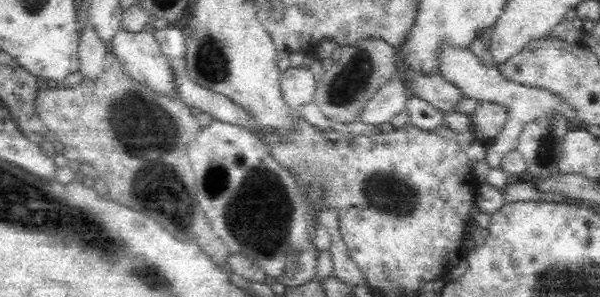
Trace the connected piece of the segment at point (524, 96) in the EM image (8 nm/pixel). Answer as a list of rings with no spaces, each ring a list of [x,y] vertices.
[[[442,37],[436,41],[432,49],[431,61],[435,72],[448,86],[456,88],[464,98],[474,99],[478,102],[488,102],[501,107],[505,113],[505,122],[500,133],[487,148],[488,158],[486,162],[497,168],[510,153],[516,152],[520,146],[520,135],[528,127],[528,123],[534,121],[563,121],[568,125],[574,121],[580,121],[580,110],[566,99],[566,97],[554,93],[546,88],[524,85],[506,77],[498,67],[487,63],[484,58],[478,56],[470,45],[455,43],[449,37]]]

